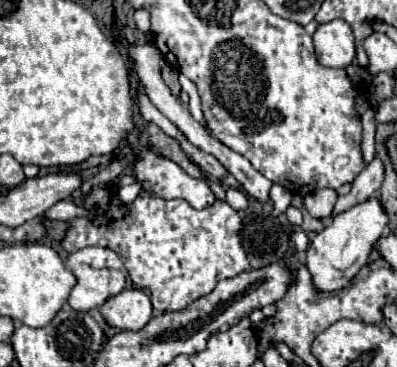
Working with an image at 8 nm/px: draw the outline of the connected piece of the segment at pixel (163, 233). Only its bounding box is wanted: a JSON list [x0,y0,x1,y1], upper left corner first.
[62,187,252,311]

